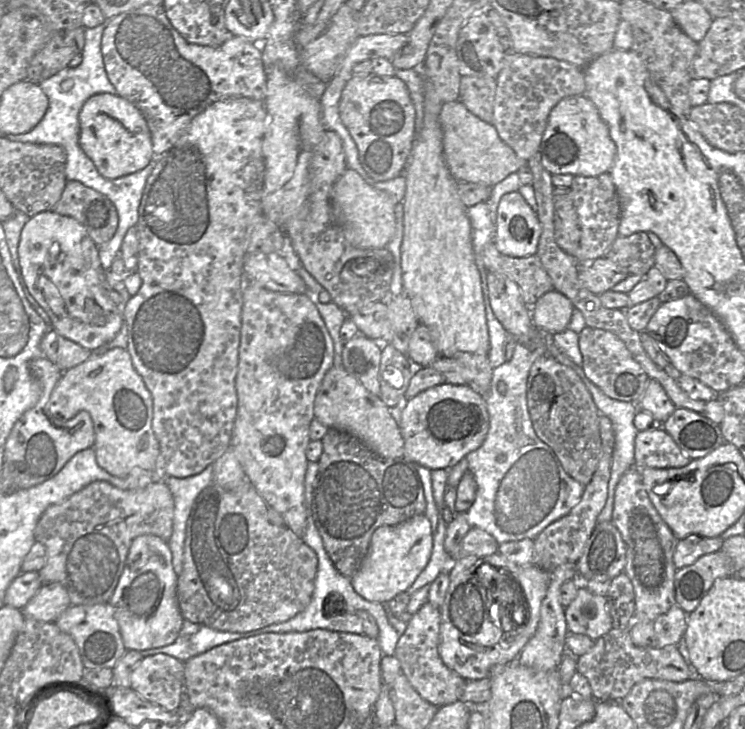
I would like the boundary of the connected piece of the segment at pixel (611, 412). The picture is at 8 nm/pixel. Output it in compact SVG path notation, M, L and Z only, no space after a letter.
M583 374L580 379L591 393L600 413L607 416L613 425L615 443L608 484L608 498L598 516L597 523L612 521L616 486L621 477L634 467L634 444L638 433L634 425L634 418L639 409L636 403L619 401L607 396L588 379L586 374Z

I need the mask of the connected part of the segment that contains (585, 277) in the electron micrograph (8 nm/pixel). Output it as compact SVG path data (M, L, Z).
M606 257L579 264L579 279L583 286L596 295L611 290L629 274Z

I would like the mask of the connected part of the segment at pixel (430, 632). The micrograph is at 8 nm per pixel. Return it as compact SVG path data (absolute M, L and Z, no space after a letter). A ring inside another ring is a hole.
M426 602L412 615L395 651L402 673L411 686L424 700L437 708L459 701L466 685L466 680L452 672L439 655L440 620L440 608Z

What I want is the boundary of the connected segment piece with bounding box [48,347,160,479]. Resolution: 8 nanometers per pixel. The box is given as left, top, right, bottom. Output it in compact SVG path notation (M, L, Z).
M116 347L116 348L106 351L103 354L96 355L96 356L92 356L91 354L89 359L87 359L86 361L66 371L63 371L62 376L60 377L58 383L56 384L55 388L53 389L51 393L50 399L48 401L48 409L51 416L61 421L68 421L72 419L77 413L83 410L87 411L90 414L92 423L93 423L94 434L95 434L95 442L94 442L93 448L95 450L96 462L102 469L104 469L109 474L119 477L119 478L124 478L124 477L127 477L134 468L140 468L140 469L154 472L155 479L157 478L156 471L157 471L157 468L159 467L160 452L159 452L158 441L152 429L152 416L153 416L152 397L151 397L150 392L146 388L142 377L135 370L131 361L131 356L126 348Z

